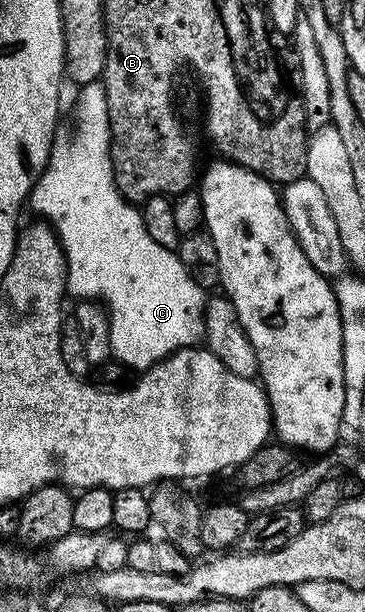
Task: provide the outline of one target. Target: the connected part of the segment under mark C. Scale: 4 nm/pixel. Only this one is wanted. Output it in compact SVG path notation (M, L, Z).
M100 82L87 83L80 88L81 91L77 95L77 112L74 113L73 131L74 135L70 137L66 143L58 142L54 146L50 157L49 166L37 178L37 184L33 187L32 193L29 195L27 203L31 208L34 207L38 211L40 218L48 222L49 226L57 232L57 237L61 241L61 248L65 250L65 286L68 294L74 295L74 300L100 300L109 318L110 327L110 349L112 358L118 359L125 367L134 367L134 372L140 373L149 367L153 367L159 360L165 359L173 354L174 351L183 349L184 347L198 346L205 337L205 304L207 295L203 288L198 285L194 279L187 273L187 269L179 261L176 251L169 251L163 245L159 245L151 237L151 233L147 233L147 229L143 225L143 217L140 210L130 200L121 196L121 191L117 187L116 181L113 179L113 162L111 161L111 153L109 152L109 118L107 117L107 101L105 100L105 88Z

